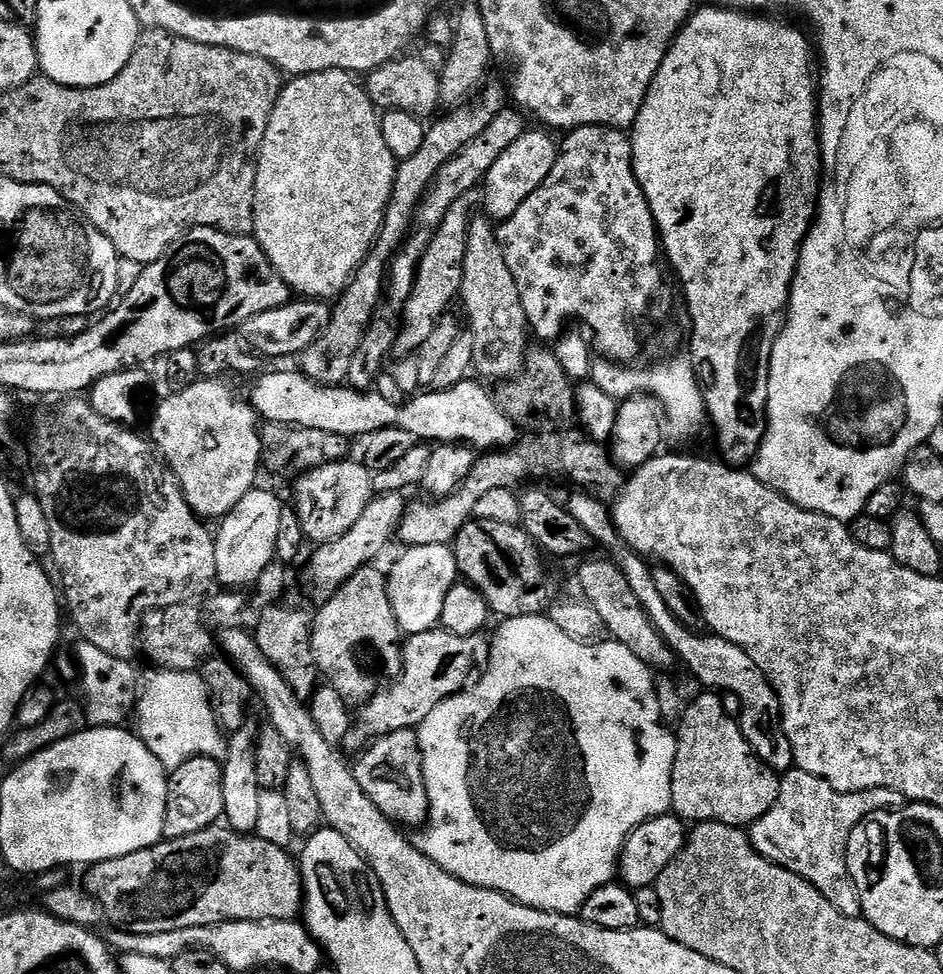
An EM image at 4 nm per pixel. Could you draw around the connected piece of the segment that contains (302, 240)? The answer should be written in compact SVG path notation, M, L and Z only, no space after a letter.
M324 70L324 71L316 71L316 72L315 72L315 73L314 73L314 74L310 74L310 75L304 75L304 76L297 76L297 77L293 77L293 78L292 78L292 79L291 79L291 80L290 80L290 81L287 81L287 82L286 82L286 83L285 83L285 84L284 84L284 85L283 85L283 88L282 88L282 89L281 89L281 92L280 92L280 94L279 94L279 97L278 97L278 99L277 99L277 100L276 100L276 102L275 102L275 106L274 106L274 110L273 110L273 111L272 111L272 113L271 113L271 114L270 114L270 122L269 122L269 123L268 123L268 125L267 125L267 126L266 126L266 138L262 138L262 146L261 146L261 147L260 147L260 154L259 154L259 156L257 156L257 158L256 158L256 181L255 181L255 182L254 182L254 190L253 190L253 191L252 191L252 193L253 193L253 194L254 194L254 226L253 226L253 227L252 227L252 236L253 236L253 237L254 237L254 239L256 239L256 241L258 241L258 242L259 242L259 244L260 244L260 249L262 249L262 250L263 250L263 251L264 251L264 253L265 253L265 254L266 254L266 258L267 258L267 259L268 259L268 261L269 261L269 262L271 262L271 263L272 263L272 265L273 265L273 266L274 266L274 270L278 270L278 274L279 274L279 275L280 275L280 277L282 277L282 279L284 279L284 280L285 280L285 282L286 282L286 283L287 283L287 284L288 284L288 287L289 287L289 288L291 288L291 289L292 289L292 291L293 291L293 293L295 293L295 295L296 295L296 296L297 296L297 297L300 297L300 298L307 298L307 299L310 299L310 300L323 300L323 301L325 301L325 302L328 302L328 301L331 301L331 300L332 300L332 299L333 299L333 298L335 298L335 297L337 297L337 296L339 296L339 295L340 295L340 293L341 293L341 292L343 292L343 290L344 290L344 288L345 288L345 286L347 286L347 284L348 284L348 283L349 283L349 282L350 282L350 281L352 281L352 275L353 275L353 274L354 274L354 273L355 273L355 272L356 272L356 271L357 271L357 270L358 270L358 266L362 266L362 262L363 262L363 261L364 261L364 259L365 259L365 258L366 258L366 254L367 254L367 253L368 253L368 251L369 251L369 250L371 250L371 249L372 249L372 243L374 243L374 241L375 241L375 240L376 240L376 235L377 235L377 234L378 234L378 233L380 233L380 227L381 227L381 226L382 226L382 222L383 222L383 221L384 221L384 215L385 215L385 214L386 214L386 206L387 206L387 205L388 205L388 203L389 203L389 202L390 202L390 194L391 194L391 193L392 193L392 187L393 187L393 186L394 186L394 178L395 178L395 177L396 177L396 165L397 165L397 163L398 163L398 161L397 161L397 159L396 159L396 155L394 155L394 154L393 154L393 153L392 153L392 151L391 151L391 150L390 150L390 146L386 146L386 138L385 138L385 137L384 137L384 129L383 129L383 127L382 127L382 116L381 116L381 113L380 113L380 112L379 112L379 111L378 111L378 110L377 110L377 108L376 108L376 106L375 106L375 104L373 104L373 103L372 103L372 100L371 100L371 99L370 99L370 98L369 98L369 96L368 96L368 92L367 92L367 89L366 89L366 88L365 88L365 87L364 87L364 86L363 86L363 85L362 85L362 84L361 84L361 83L360 83L360 85L359 85L359 84L358 84L358 83L357 83L357 82L356 82L356 81L355 81L355 80L357 80L357 79L356 79L356 78L355 78L355 77L354 77L354 76L353 76L353 75L352 75L352 74L351 74L351 73L348 73L348 72L344 72L344 71L342 71L342 70Z

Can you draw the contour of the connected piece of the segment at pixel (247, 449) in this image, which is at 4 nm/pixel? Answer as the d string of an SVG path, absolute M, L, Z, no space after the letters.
M200 378L196 384L190 386L189 389L181 392L172 392L169 400L164 400L156 408L156 417L152 420L152 436L154 448L157 453L160 452L163 463L176 475L176 481L180 483L180 488L184 491L186 502L196 511L197 516L208 522L216 522L228 515L234 510L234 506L238 506L238 502L242 502L242 498L246 498L246 494L257 487L258 480L256 475L262 472L262 424L256 415L256 409L252 407L247 399L244 400L240 396L236 396L236 392L228 384L223 384L223 379L203 379Z

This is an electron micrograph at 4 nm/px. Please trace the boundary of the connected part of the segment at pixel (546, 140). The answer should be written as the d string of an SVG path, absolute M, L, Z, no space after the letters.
M525 130L522 138L513 142L506 154L502 154L502 158L490 166L482 185L482 208L493 221L499 222L515 214L518 206L522 206L522 202L526 202L526 198L530 198L530 194L534 194L534 190L546 182L550 170L554 170L558 144L547 136L547 131L544 132Z

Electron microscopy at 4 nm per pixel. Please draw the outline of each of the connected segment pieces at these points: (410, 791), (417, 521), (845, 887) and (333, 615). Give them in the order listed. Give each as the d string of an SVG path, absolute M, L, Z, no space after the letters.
M413 729L394 730L382 738L373 740L355 760L354 771L358 778L358 786L362 786L366 798L370 798L370 802L374 802L378 810L382 810L384 817L405 829L419 829L427 825L428 791L420 757L420 737Z
M571 431L528 434L525 435L525 440L524 437L517 439L507 450L485 451L477 459L474 470L470 470L466 482L462 482L462 486L454 490L454 494L443 498L423 498L424 500L416 500L413 504L411 501L405 507L398 529L401 545L409 548L451 545L462 526L473 519L474 506L489 490L516 490L533 482L542 482L538 480L573 480L580 487L577 489L598 494L599 499L605 502L615 501L624 490L625 469L614 463L611 451L601 441L585 438L580 434L572 435Z
M793 767L792 771L780 776L778 802L774 802L774 806L770 806L770 810L766 810L766 814L762 814L762 818L758 818L750 826L752 845L758 850L758 854L762 854L762 858L806 878L806 882L813 884L831 904L838 906L842 914L860 916L858 890L850 878L850 870L846 862L850 834L854 826L858 826L858 822L867 820L870 813L895 810L904 807L905 803L901 792L889 788L875 788L865 792L839 792L830 786L830 782L814 774L806 774L806 770Z
M376 566L358 570L337 592L323 601L320 613L315 613L312 622L312 653L321 677L328 676L327 687L338 690L338 694L349 706L363 706L376 695L378 685L400 675L404 666L402 633L398 618L394 618L394 606L390 606L390 590L387 575Z

